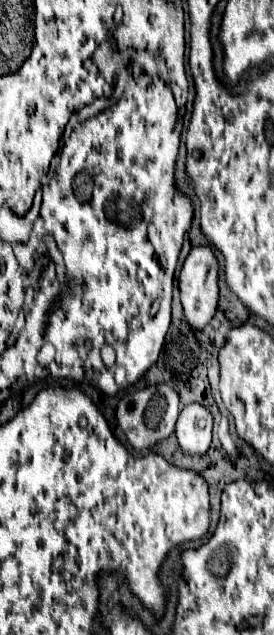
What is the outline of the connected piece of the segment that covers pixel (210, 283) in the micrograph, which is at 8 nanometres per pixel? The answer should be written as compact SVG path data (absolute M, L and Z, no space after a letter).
M208 246L194 248L180 272L180 298L188 324L202 330L218 308L218 260Z

